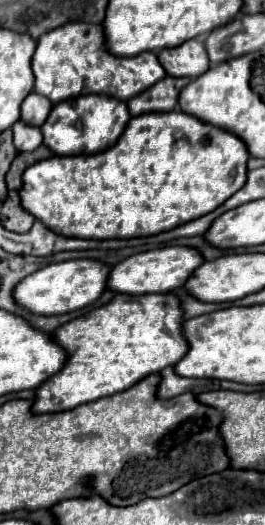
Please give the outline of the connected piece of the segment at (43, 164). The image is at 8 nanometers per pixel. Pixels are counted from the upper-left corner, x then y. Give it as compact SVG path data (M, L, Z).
M182 111L144 113L140 117L134 117L126 125L122 137L112 147L108 147L108 149L104 149L100 153L94 153L94 155L62 155L62 157L54 155L50 159L42 159L42 161L32 163L24 171L24 175L22 175L24 185L20 189L20 199L22 199L22 207L28 213L32 213L36 219L40 219L46 227L54 229L54 233L62 233L66 237L82 237L82 239L132 239L132 237L150 237L150 235L158 235L162 231L170 231L170 229L174 229L178 225L184 225L188 221L194 221L194 219L198 219L198 217L214 211L216 207L220 207L228 197L232 197L244 185L246 173L248 173L246 161L248 161L248 151L246 151L244 143L238 137L234 137L234 135L230 135L230 133L226 133L226 131L214 127L214 125L202 123L196 117L186 115Z

